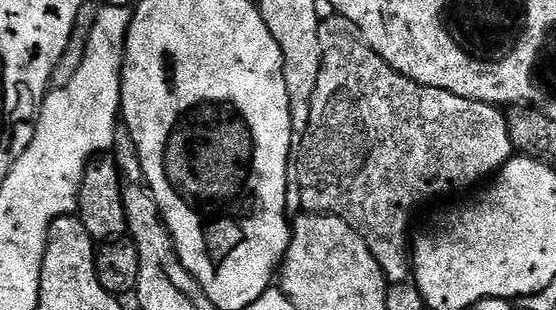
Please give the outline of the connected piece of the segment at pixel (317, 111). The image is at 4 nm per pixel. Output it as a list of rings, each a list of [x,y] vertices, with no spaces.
[[[340,16],[326,17],[319,28],[319,44],[323,48],[323,68],[319,72],[319,84],[315,84],[315,96],[311,100],[311,120],[300,135],[299,149],[295,154],[295,181],[301,193],[301,209],[310,214],[334,214],[342,218],[371,248],[379,268],[390,283],[407,282],[411,278],[411,234],[409,238],[409,221],[413,218],[417,206],[429,202],[432,198],[441,198],[444,194],[453,194],[456,190],[465,190],[476,182],[484,183],[490,176],[496,175],[501,167],[514,157],[511,136],[507,132],[504,113],[496,105],[487,102],[467,100],[463,96],[455,96],[451,92],[443,92],[443,88],[431,88],[403,76],[383,56],[376,54],[361,39],[361,33],[351,24],[351,20]]]

